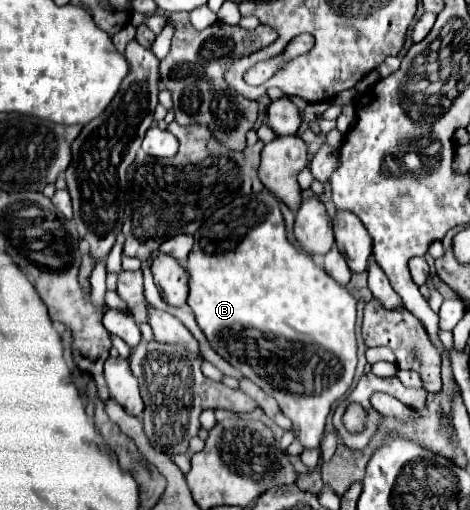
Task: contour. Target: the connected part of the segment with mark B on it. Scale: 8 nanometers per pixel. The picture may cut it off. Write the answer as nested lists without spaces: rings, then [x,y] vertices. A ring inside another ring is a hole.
[[[262,190],[260,194],[254,194],[254,196],[240,196],[230,206],[226,206],[224,210],[212,214],[212,218],[208,222],[204,222],[204,228],[194,234],[194,248],[190,250],[190,256],[186,262],[186,272],[188,272],[188,288],[190,288],[188,306],[192,308],[196,322],[202,328],[202,332],[206,334],[210,346],[226,362],[230,362],[236,370],[240,370],[248,380],[252,380],[266,394],[276,398],[280,410],[292,420],[294,434],[304,448],[320,448],[320,440],[324,436],[324,424],[326,424],[326,418],[330,414],[330,408],[336,400],[340,400],[350,390],[352,380],[354,380],[354,370],[356,370],[356,332],[354,332],[354,328],[356,328],[354,326],[356,324],[356,300],[354,300],[354,296],[344,286],[340,286],[336,280],[332,280],[322,268],[318,268],[308,254],[300,252],[294,244],[288,242],[280,204],[268,190]]]

